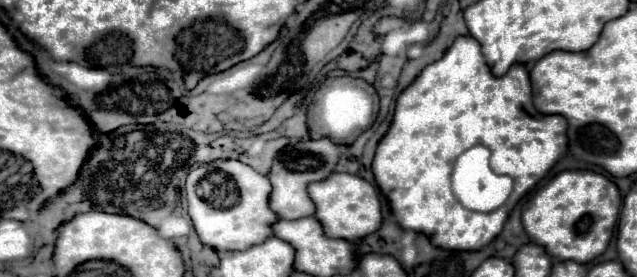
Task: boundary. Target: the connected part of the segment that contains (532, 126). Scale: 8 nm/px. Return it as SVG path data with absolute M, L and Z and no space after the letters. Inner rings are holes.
M460 36L454 40L454 44L446 50L446 54L438 62L428 64L416 76L416 80L398 96L392 124L390 124L386 136L378 142L376 156L372 162L372 172L380 186L380 192L388 198L390 208L396 214L402 230L414 230L414 232L426 234L436 248L480 250L480 248L488 246L500 234L514 204L524 194L527 195L536 188L537 184L548 175L554 162L562 154L566 154L566 150L568 150L566 126L568 124L562 116L544 116L534 110L530 76L522 64L512 66L504 76L496 78L496 76L492 76L488 64L484 62L480 44L472 36ZM476 144L490 148L488 164L496 174L510 176L514 180L514 184L516 181L518 186L525 184L524 190L510 192L510 198L506 200L506 204L502 208L488 212L488 214L466 210L454 198L454 194L450 190L450 174L452 174L452 166L454 166L456 158Z

